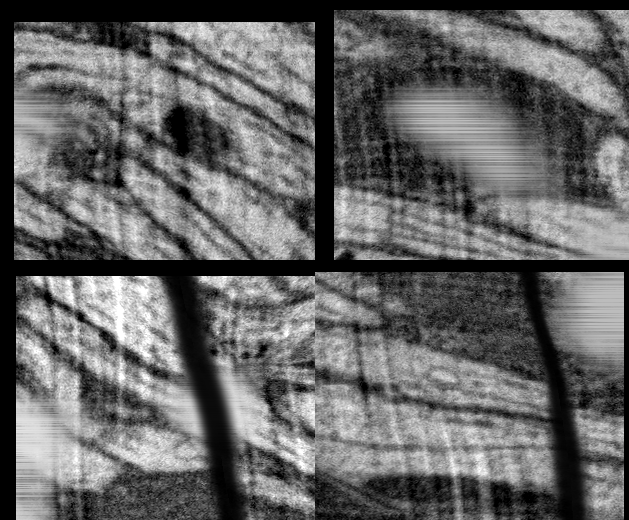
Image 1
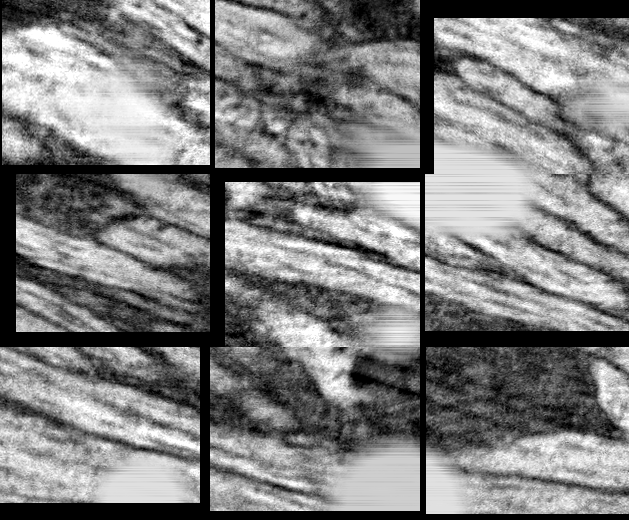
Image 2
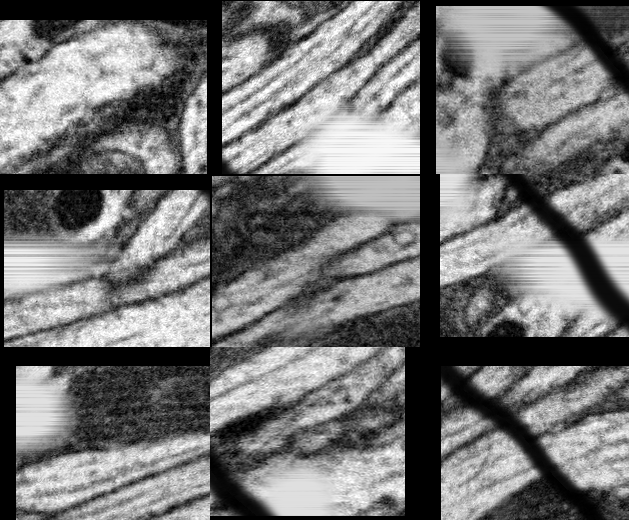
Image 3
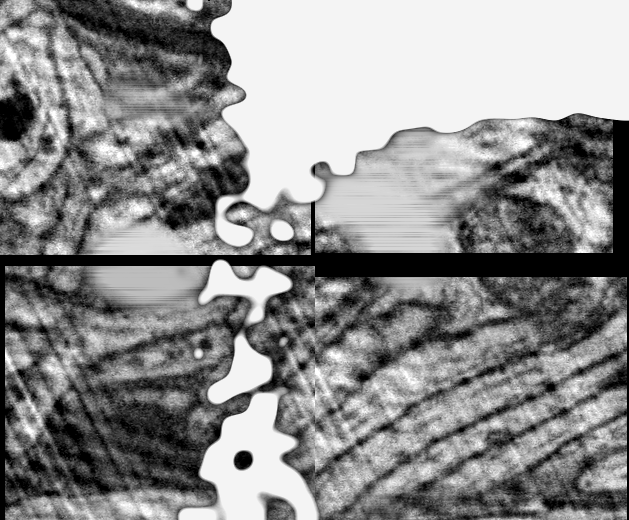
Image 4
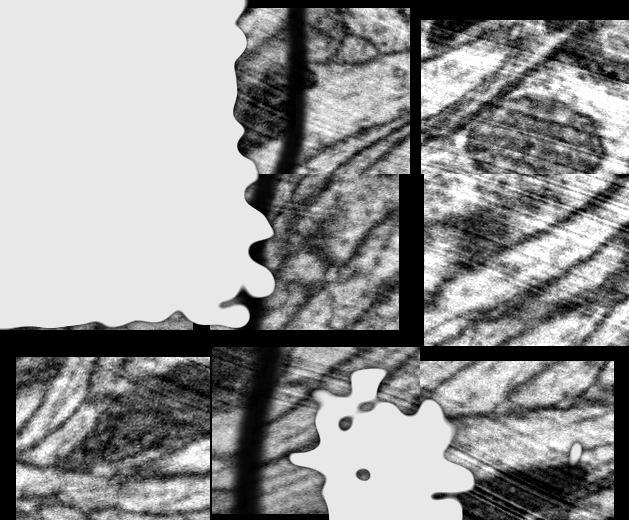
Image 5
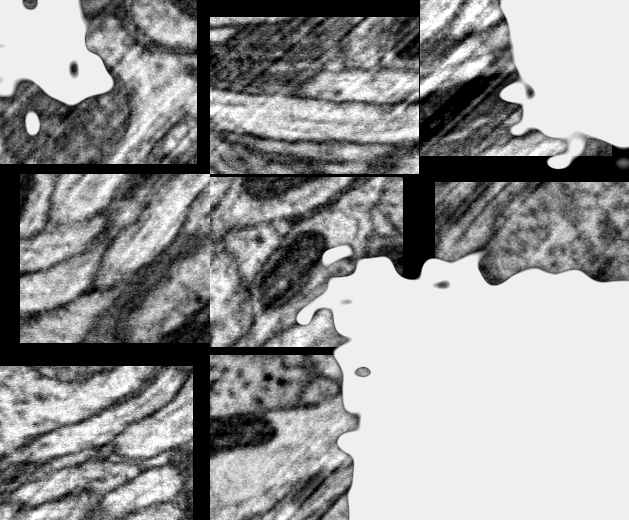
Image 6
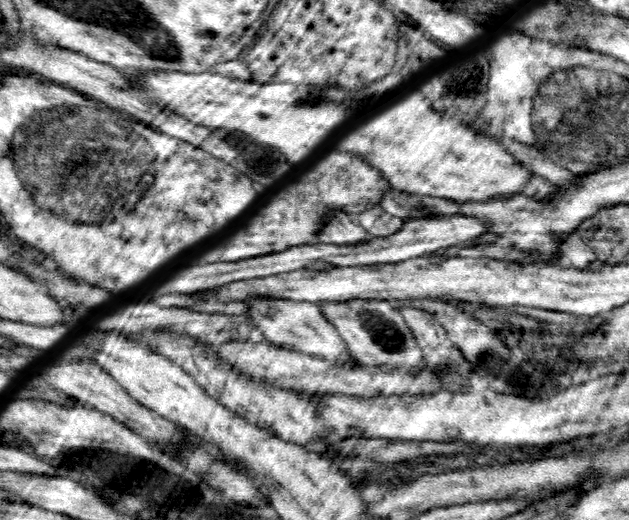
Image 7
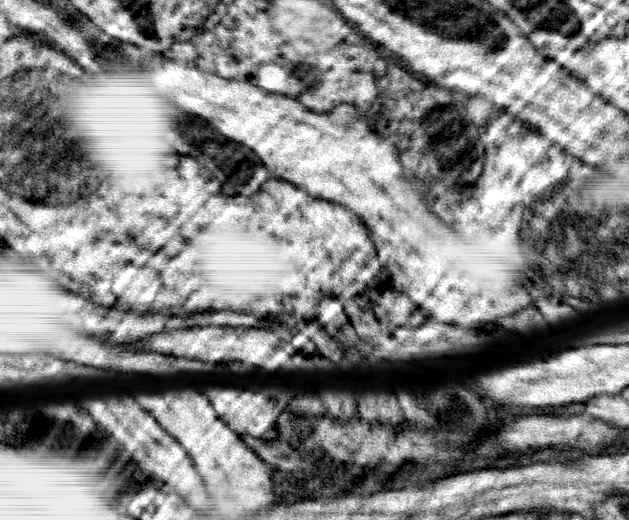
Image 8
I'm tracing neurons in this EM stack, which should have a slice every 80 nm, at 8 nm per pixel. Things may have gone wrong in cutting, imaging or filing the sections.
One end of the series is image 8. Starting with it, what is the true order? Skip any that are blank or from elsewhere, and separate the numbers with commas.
8, 7, 6, 5, 4, 3, 2, 1

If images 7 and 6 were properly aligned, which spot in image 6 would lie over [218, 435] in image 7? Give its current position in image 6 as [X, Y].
[174, 266]

